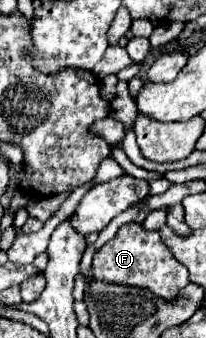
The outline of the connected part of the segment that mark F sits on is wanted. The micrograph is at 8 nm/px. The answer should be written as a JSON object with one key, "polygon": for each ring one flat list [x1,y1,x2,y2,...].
{"polygon":[[138,222,124,224,112,240,108,240,96,254,92,266,94,278,108,284,128,284,136,288,146,288,152,294,164,300,176,300,178,292,190,282,188,270,174,260,174,254,166,244,162,244,162,236,156,230,144,230]]}

